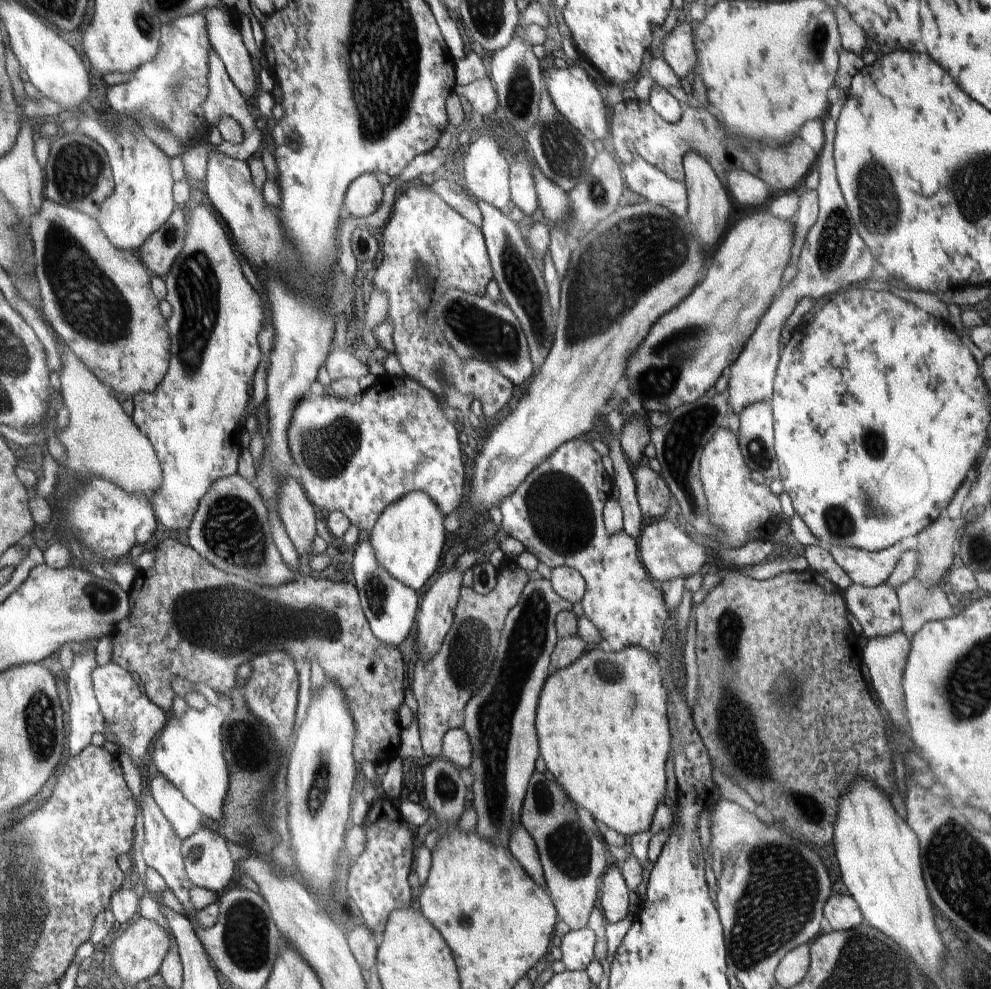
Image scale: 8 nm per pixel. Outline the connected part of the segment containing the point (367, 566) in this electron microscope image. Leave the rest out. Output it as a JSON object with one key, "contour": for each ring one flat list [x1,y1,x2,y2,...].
{"contour":[[368,539,362,540,356,545,352,570,361,607,368,619,371,631,384,644,398,648,410,634,416,613,419,611,416,591,396,580,384,567,381,567,372,543]]}

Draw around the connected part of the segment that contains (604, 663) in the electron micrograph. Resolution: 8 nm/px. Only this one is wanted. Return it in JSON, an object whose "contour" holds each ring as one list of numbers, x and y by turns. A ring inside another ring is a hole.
{"contour":[[640,645,621,651,610,651,603,646,586,651,570,666,547,677,539,696,535,727,539,753,549,776,596,821,624,836,648,831,656,807,666,794,664,765,672,752,672,738,667,712,668,691,662,685,662,673,659,656]]}

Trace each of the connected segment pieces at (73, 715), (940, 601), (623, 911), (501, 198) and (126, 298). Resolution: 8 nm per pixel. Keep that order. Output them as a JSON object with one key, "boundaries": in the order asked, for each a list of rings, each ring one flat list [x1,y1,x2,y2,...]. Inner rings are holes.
{"boundaries":[[[94,641,82,643,83,649,78,653,80,655,74,657,72,668,68,672,68,692,70,693,70,710,68,712,68,724,70,724,70,734,67,734,69,752,74,752,74,756,78,754,86,745,91,742,91,736,95,732,104,732,105,720,100,710,98,701,96,700,91,674,97,667,95,659,95,651,92,650,91,644],[84,646,88,646,88,650,84,652]],[[912,578,900,585,896,591,903,624,901,631,909,641,927,622,952,619,957,616,940,585,927,589]],[[616,865,608,867,601,877,600,904,602,912,608,922,617,923,627,916,631,890,626,886,621,870]],[[478,134,478,136,480,138,475,136,471,140,463,155,463,175,466,180,466,189,476,198,491,204,500,211,504,206,508,206,511,201,509,185,509,166,511,162,494,136,484,136,484,134]],[[44,199,38,214,31,216,29,224,29,234,33,242,34,253,34,270,40,287,40,310,44,314,45,320,54,329,57,336,66,343,72,352,84,363,92,374,102,383,105,384,114,394,122,392,128,397,133,397,139,392,151,393,164,380,164,375,169,369,169,360,171,357,171,340,167,320,160,314,154,291,151,289,151,272,145,267,138,254,133,252,121,251,114,248,108,237,101,231,100,225,96,219,87,214,72,210,50,199]]]}

